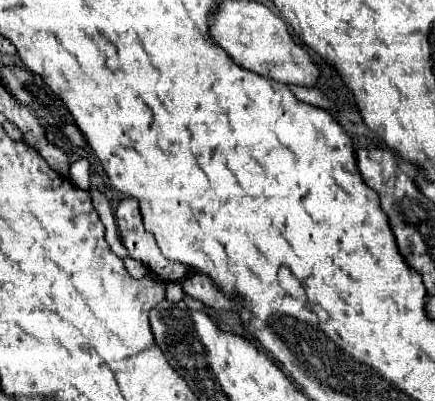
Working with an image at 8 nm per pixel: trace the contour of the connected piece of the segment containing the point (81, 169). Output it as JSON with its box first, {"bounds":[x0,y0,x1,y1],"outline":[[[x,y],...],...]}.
{"bounds":[69,158,90,190],"outline":[[[81,158],[71,164],[69,179],[77,187],[88,190],[90,188],[90,163],[86,158]]]}

